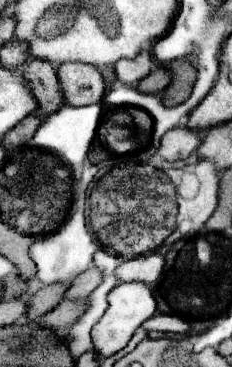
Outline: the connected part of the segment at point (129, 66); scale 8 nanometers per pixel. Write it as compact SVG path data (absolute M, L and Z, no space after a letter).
M148 50L140 52L134 60L120 60L116 62L116 74L118 74L118 80L128 84L128 86L136 86L136 82L140 82L142 78L146 78L154 68L154 62L152 62L152 54Z

